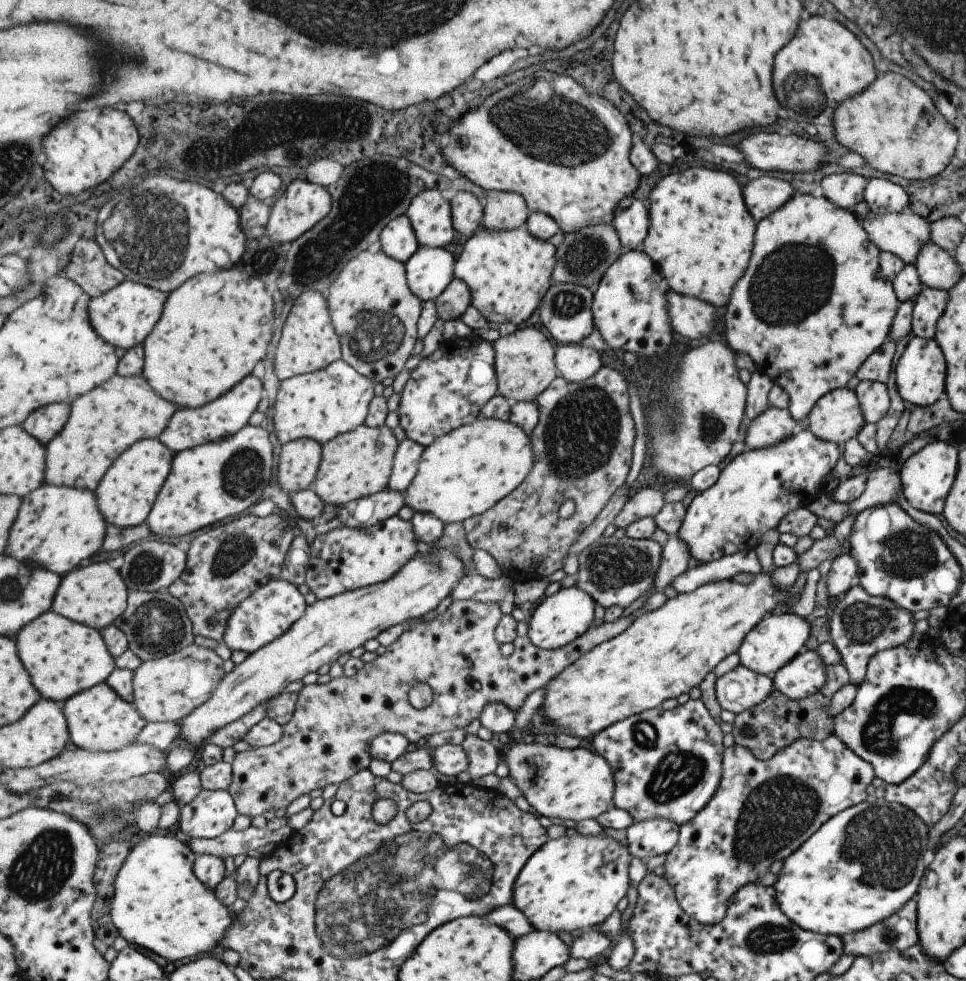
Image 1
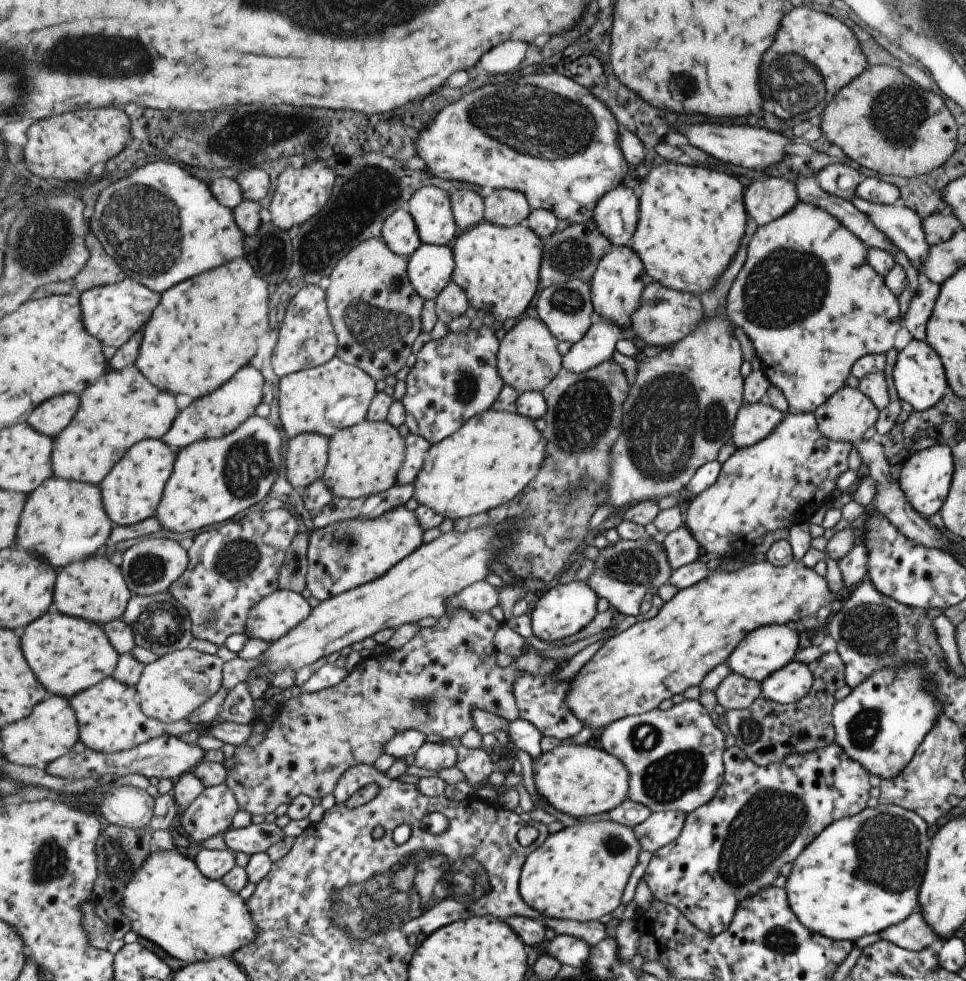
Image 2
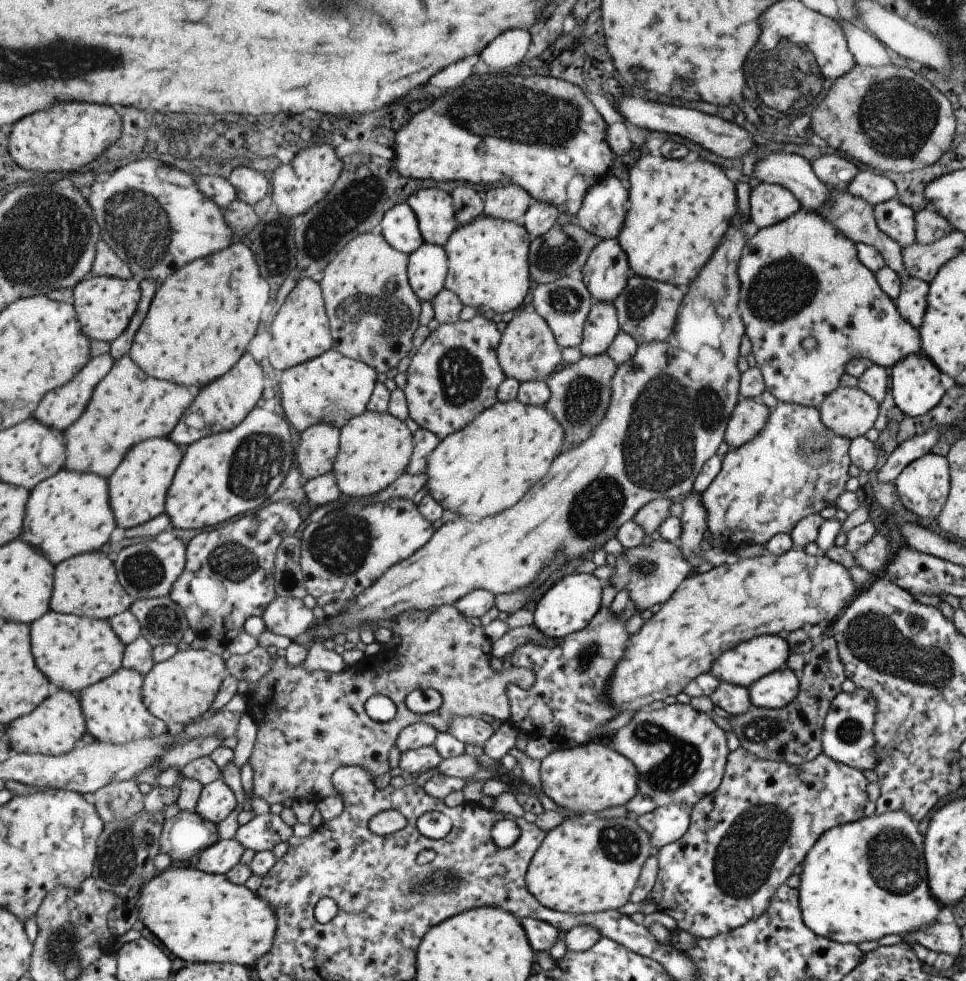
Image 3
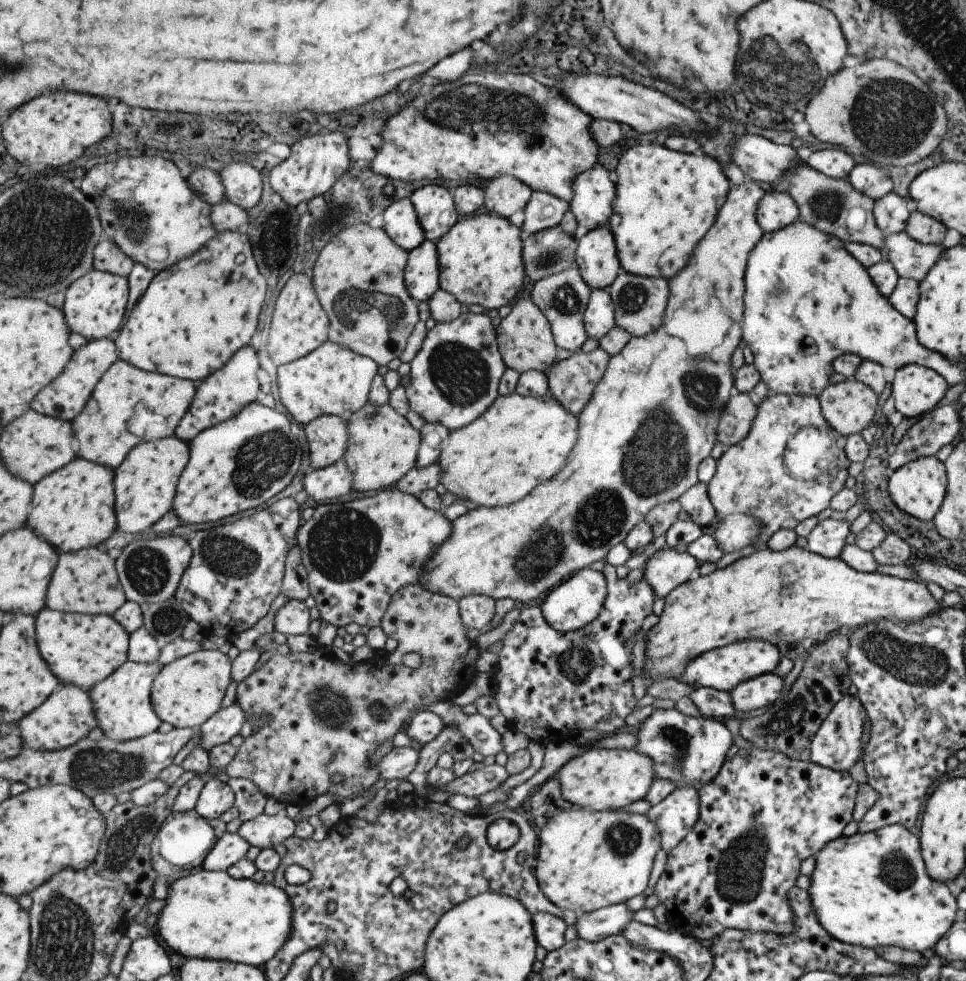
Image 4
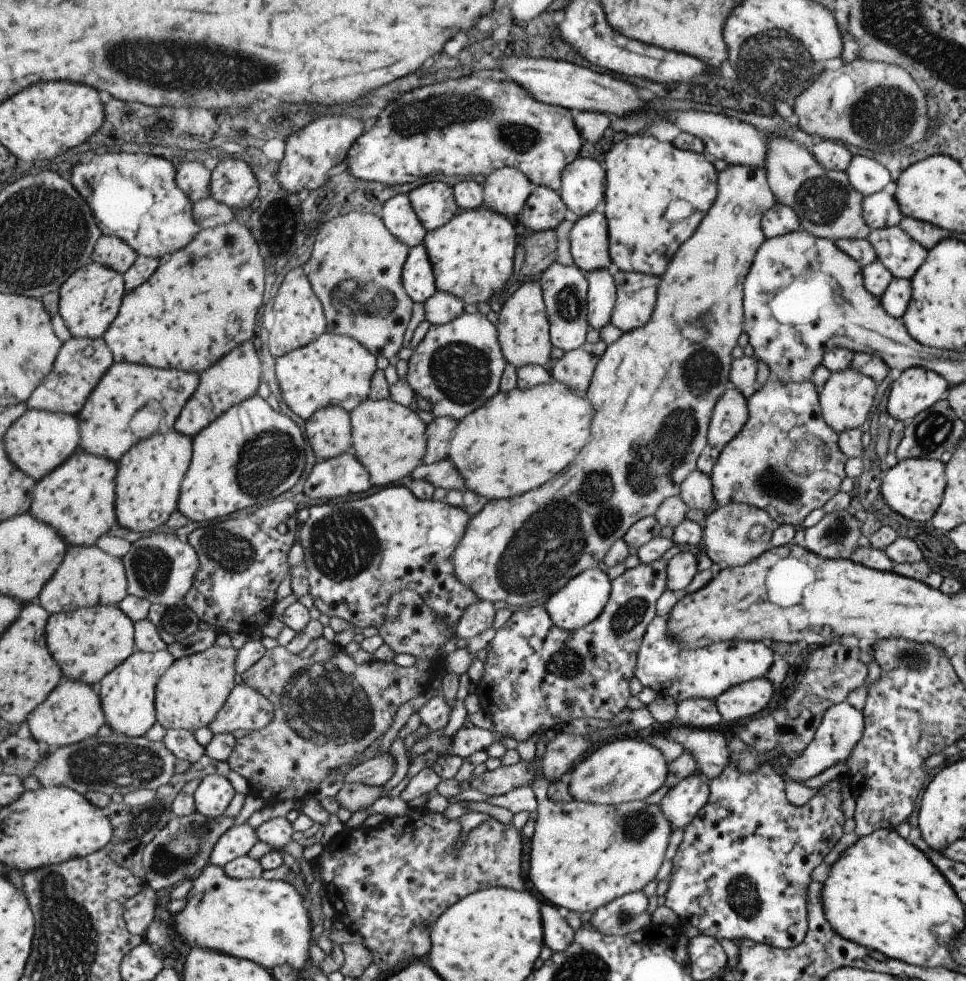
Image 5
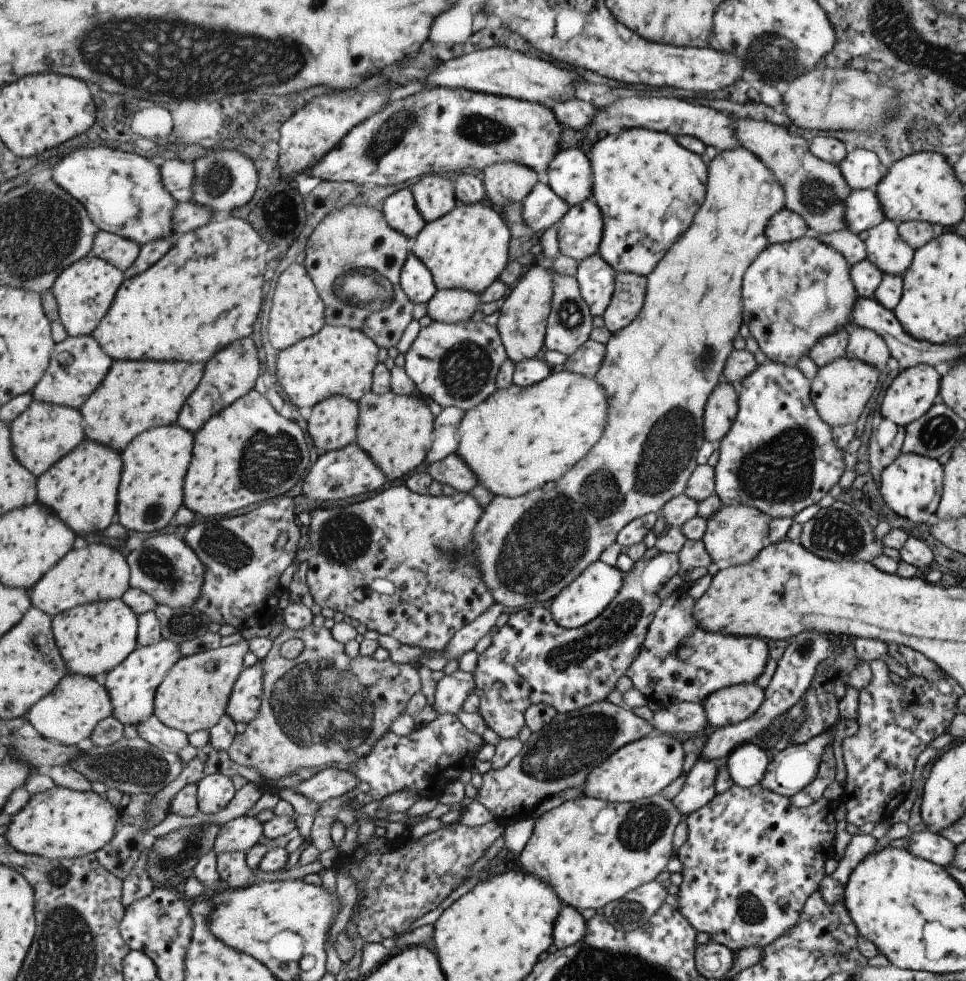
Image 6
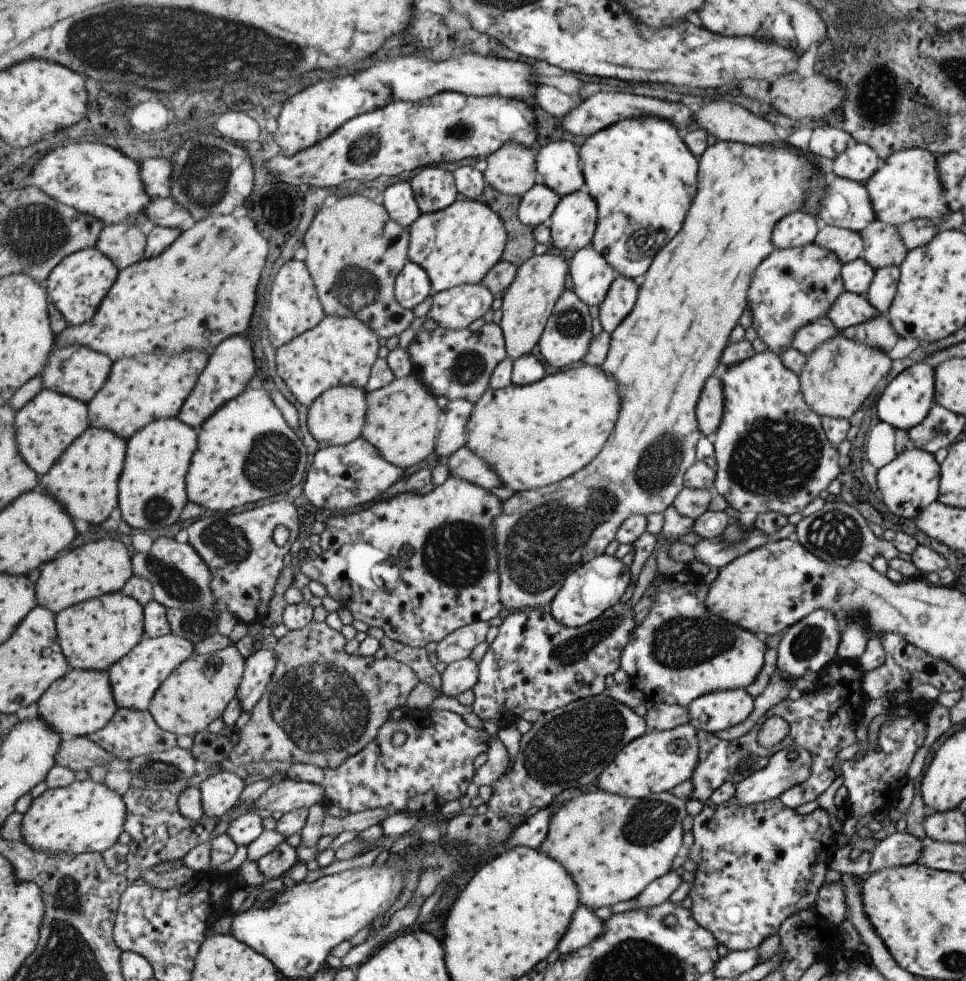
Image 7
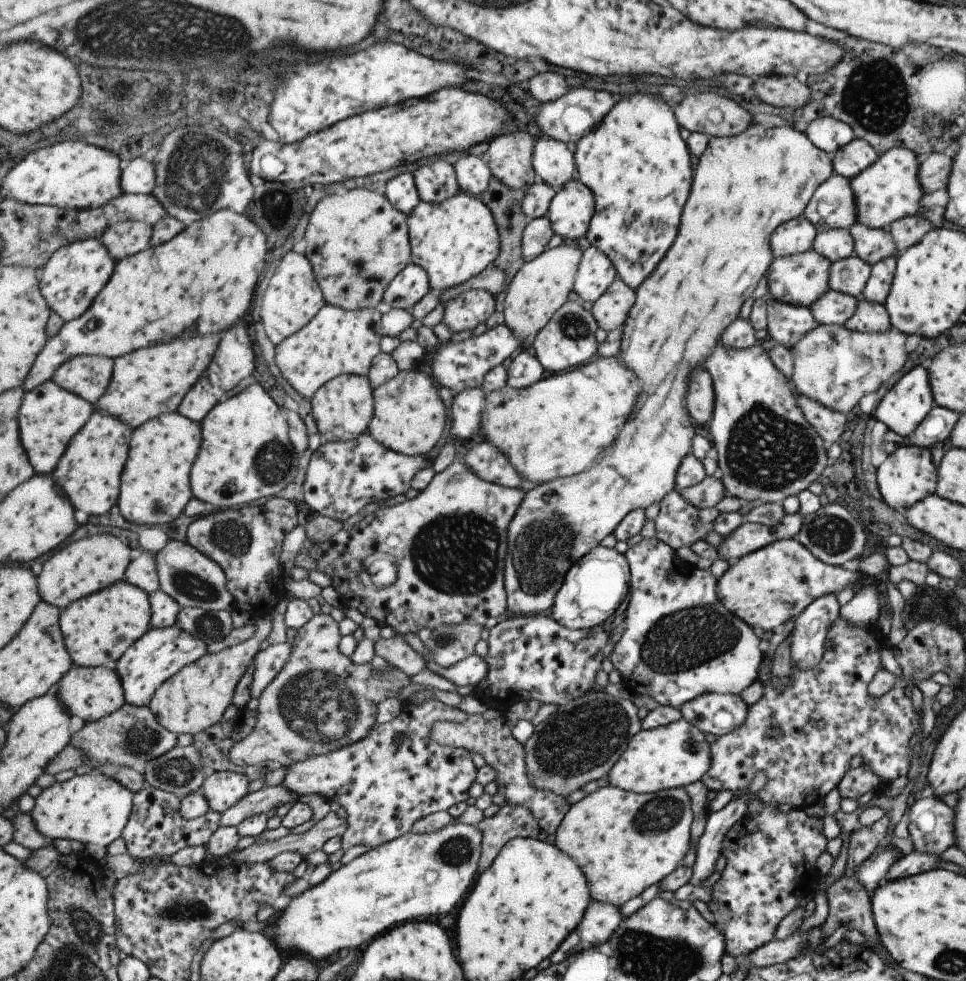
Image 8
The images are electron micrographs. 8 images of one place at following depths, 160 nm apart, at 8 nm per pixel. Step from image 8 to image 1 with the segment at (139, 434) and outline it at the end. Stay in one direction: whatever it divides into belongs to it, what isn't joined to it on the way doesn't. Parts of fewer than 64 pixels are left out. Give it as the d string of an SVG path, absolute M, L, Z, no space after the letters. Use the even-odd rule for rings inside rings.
M143 439L113 463L95 492L98 507L109 525L133 528L146 522L165 481L172 474L176 455L159 439Z

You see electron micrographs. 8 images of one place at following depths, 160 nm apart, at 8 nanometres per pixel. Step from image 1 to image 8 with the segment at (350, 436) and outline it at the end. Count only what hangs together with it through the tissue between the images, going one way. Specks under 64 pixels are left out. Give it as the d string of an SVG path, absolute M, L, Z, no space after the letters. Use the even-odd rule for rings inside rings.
M420 368L400 373L375 389L376 411L367 432L389 450L407 456L426 456L443 438L447 428L447 406L443 404L433 376Z

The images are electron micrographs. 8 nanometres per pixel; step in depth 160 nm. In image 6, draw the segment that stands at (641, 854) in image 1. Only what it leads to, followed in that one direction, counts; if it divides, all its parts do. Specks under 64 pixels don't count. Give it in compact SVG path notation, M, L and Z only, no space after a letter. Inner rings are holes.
M701 758L693 763L684 776L680 791L671 800L681 814L695 812L713 798L716 768L717 762Z

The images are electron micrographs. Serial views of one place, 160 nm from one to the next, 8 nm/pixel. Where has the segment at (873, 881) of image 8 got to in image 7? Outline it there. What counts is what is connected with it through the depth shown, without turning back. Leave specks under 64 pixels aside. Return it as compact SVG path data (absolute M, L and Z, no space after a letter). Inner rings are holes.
M897 831L880 840L870 852L868 873L887 867L898 867L915 863L922 851L919 838Z

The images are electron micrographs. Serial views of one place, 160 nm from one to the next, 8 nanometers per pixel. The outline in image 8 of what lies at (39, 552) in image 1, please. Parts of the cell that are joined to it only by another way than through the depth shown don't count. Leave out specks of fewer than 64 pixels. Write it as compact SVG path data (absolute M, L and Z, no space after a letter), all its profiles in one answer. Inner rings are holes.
M95 410L92 419L69 443L68 450L53 472L53 478L57 484L61 484L61 488L65 488L77 510L83 510L89 517L103 516L119 503L124 468L128 462L134 432L121 420Z

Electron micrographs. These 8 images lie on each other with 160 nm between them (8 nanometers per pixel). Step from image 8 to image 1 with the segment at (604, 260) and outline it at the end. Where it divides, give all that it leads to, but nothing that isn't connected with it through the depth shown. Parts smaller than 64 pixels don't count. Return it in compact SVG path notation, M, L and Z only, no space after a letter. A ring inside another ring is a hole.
M579 344L559 345L556 361L559 375L572 383L595 376L603 366L600 351Z

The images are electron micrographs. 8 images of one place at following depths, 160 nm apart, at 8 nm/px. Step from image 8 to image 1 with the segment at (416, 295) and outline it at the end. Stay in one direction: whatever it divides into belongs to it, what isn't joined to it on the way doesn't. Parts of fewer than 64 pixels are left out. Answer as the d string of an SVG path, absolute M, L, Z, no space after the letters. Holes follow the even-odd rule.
M419 247L406 262L408 285L423 301L439 298L456 276L455 256L443 247Z

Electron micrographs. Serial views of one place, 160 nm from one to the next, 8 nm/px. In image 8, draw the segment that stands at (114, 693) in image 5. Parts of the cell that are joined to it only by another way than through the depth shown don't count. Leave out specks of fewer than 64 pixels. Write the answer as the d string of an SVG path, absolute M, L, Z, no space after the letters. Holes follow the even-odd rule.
M151 627L129 650L114 664L115 670L124 683L126 702L138 707L149 707L160 686L183 670L187 665L197 662L208 652L204 640L181 630L179 627Z

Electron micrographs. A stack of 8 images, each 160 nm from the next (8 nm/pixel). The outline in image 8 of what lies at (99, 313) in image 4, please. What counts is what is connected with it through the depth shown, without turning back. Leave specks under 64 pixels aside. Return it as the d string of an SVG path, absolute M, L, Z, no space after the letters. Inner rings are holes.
M85 239L63 247L49 259L49 262L40 271L42 292L55 312L59 313L65 322L79 319L95 302L101 291L108 286L116 272L117 262L111 256L108 248L100 239Z

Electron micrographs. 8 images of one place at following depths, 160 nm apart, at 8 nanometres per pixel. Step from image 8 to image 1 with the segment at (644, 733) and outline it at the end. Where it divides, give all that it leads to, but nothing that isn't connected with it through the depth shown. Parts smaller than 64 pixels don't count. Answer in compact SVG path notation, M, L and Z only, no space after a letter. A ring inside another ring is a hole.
M512 740L500 751L521 794L532 810L548 819L585 820L599 818L614 806L615 770L608 760L588 746L564 749L555 744L516 742Z

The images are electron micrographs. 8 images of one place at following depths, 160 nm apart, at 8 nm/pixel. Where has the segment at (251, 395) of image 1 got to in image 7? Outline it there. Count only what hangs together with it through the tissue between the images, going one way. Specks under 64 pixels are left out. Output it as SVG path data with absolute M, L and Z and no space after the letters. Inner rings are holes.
M233 336L233 340L225 340L225 344L213 350L208 366L205 367L195 390L185 401L180 410L179 420L198 430L207 423L221 407L231 400L236 399L242 392L245 392L251 378L257 374L257 362L253 344L245 336Z

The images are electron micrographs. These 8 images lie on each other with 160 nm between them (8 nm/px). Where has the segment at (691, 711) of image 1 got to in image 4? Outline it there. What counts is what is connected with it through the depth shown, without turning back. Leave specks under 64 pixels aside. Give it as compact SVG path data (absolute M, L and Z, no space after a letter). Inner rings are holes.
M654 710L653 714L643 722L643 726L638 731L635 731L638 742L634 746L634 750L647 754L649 758L655 760L655 769L657 770L657 778L661 780L669 780L675 788L679 786L691 786L697 790L701 786L707 784L714 778L719 771L719 768L725 761L727 750L732 745L732 740L729 730L725 728L720 721L706 719L705 717L689 717L677 710Z

